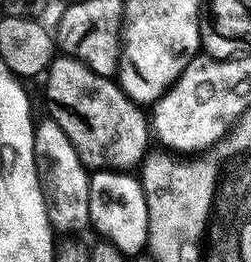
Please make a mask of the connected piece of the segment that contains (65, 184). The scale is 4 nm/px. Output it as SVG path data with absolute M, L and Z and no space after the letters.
M49 118L34 125L32 138L34 152L34 168L39 172L39 182L43 195L49 205L47 216L51 220L52 229L63 230L65 234L79 234L84 227L88 227L88 200L89 200L89 172L83 167L77 152L69 138L65 138L65 130L57 126Z

